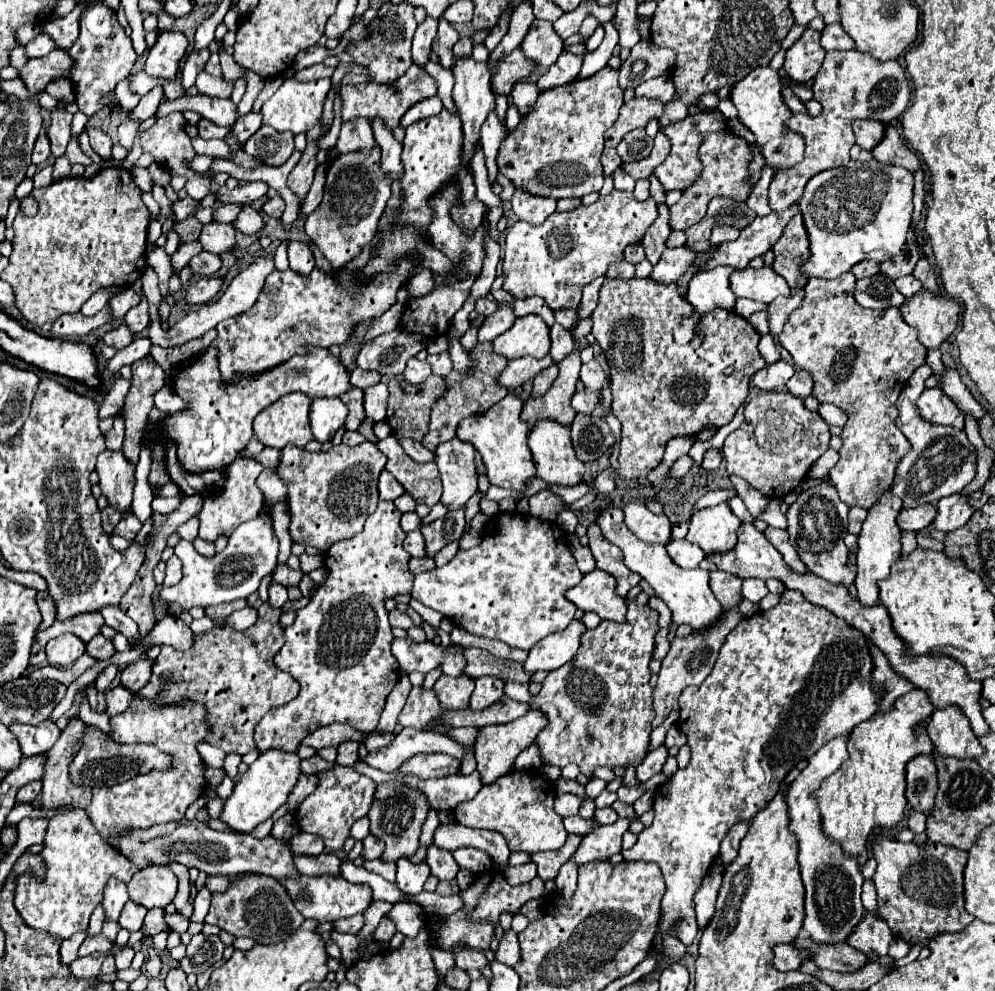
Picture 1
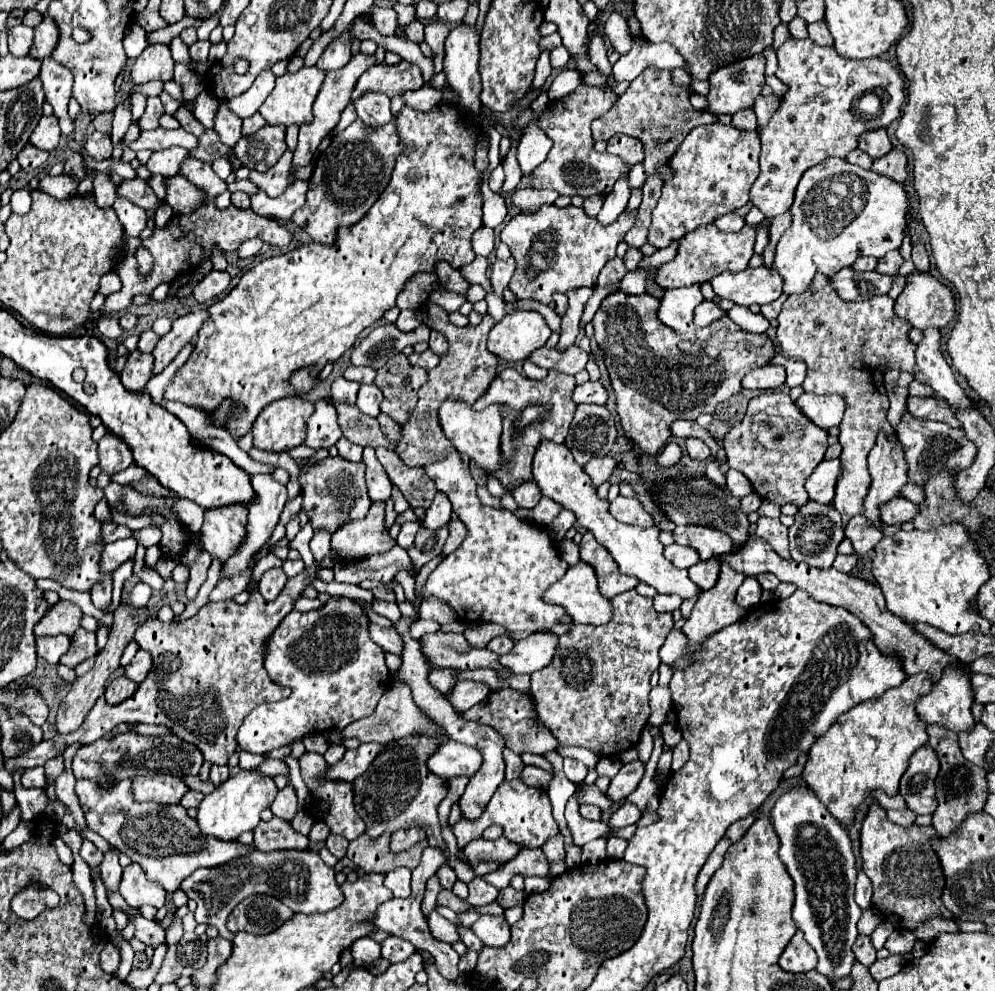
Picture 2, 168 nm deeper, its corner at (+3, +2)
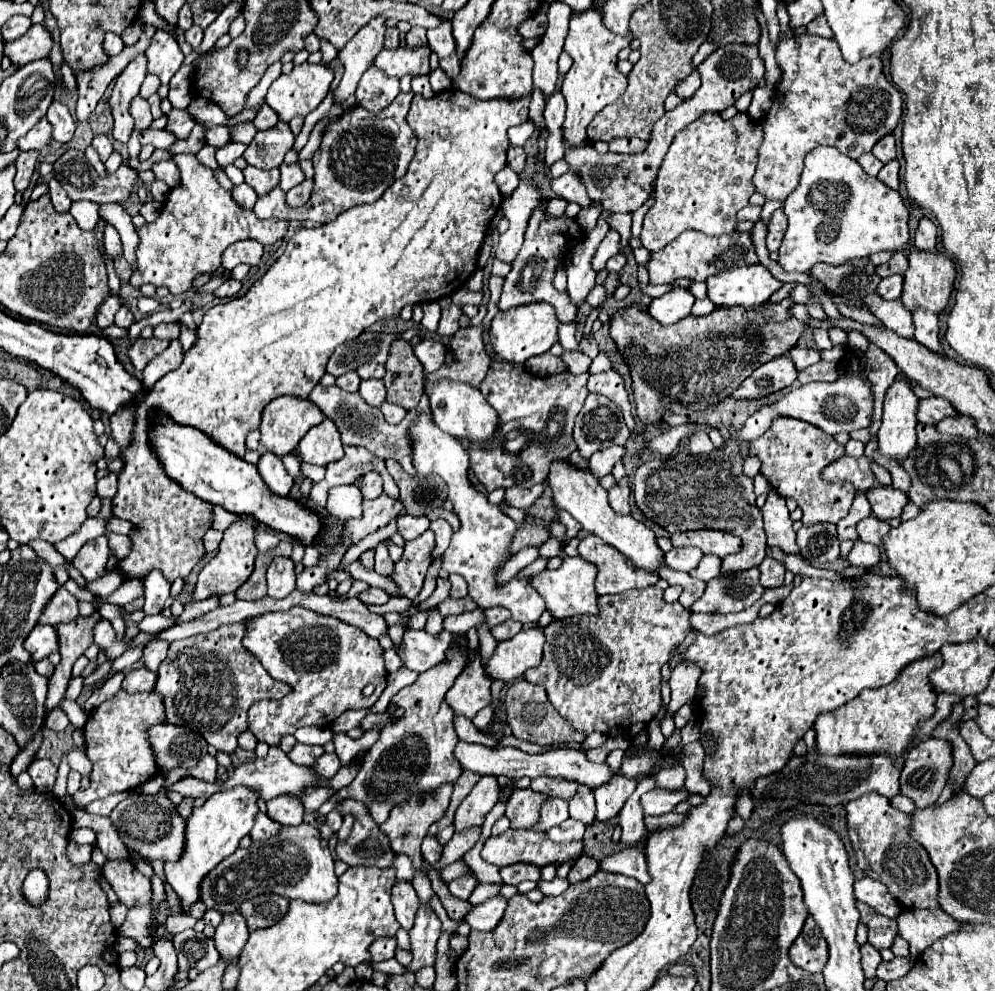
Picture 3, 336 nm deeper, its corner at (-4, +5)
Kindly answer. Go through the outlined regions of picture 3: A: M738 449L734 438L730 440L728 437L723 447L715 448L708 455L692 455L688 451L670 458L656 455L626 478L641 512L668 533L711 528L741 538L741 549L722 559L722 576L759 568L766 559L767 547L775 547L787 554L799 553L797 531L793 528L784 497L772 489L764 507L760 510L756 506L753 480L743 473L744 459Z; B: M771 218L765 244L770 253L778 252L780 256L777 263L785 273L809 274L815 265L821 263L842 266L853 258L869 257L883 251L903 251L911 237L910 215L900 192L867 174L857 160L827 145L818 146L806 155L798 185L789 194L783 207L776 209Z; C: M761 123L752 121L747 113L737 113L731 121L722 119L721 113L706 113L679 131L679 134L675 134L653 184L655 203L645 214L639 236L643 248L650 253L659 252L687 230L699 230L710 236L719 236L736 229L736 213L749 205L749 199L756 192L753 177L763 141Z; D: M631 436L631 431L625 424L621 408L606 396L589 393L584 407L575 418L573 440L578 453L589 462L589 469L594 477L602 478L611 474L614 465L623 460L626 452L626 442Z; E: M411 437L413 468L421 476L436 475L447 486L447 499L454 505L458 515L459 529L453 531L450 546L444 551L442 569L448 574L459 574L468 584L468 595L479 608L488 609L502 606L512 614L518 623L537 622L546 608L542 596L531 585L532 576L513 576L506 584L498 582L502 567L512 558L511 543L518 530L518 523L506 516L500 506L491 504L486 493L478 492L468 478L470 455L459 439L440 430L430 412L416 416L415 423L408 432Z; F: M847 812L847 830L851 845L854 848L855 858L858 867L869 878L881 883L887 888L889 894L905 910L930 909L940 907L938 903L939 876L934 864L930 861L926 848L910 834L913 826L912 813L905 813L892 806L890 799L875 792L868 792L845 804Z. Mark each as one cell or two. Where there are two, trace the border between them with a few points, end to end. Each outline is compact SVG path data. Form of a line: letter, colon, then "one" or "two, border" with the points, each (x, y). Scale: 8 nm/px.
A: two, border (761, 510), (762, 527), (766, 536), (767, 546)
B: two, border (783, 207), (782, 209), (786, 216), (786, 228), (778, 251)
C: one
D: two, border (624, 446), (614, 444), (599, 449), (588, 460)
E: one
F: one

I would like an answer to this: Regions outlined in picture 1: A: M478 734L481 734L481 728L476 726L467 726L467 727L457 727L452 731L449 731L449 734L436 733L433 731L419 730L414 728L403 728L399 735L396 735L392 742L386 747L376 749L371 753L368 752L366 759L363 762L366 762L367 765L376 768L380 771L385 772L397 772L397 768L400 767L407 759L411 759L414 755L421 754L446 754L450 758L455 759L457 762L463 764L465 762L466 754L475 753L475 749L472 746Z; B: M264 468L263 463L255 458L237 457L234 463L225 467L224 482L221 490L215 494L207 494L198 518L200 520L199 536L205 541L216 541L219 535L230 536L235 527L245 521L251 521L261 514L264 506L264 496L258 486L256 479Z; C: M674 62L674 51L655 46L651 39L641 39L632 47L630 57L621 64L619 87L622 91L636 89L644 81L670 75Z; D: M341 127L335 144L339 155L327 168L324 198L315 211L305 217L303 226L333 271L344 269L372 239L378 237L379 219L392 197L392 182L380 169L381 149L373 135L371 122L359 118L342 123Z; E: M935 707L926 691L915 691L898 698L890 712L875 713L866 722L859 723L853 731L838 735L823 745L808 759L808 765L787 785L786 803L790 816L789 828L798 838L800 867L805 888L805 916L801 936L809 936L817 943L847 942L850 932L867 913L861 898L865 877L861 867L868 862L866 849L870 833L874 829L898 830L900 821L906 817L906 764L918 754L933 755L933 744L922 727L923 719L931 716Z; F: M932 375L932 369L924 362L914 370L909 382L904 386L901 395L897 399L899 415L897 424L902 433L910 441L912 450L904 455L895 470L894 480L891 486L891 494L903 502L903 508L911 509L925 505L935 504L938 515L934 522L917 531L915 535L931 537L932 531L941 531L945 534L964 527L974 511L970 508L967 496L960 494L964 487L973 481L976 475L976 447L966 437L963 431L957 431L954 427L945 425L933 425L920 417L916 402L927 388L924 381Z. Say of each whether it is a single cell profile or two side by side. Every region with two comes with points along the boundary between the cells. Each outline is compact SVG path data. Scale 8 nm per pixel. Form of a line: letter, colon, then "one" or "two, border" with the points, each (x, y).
A: two, border (448, 735), (462, 743), (471, 745)
B: one
C: one
D: two, border (378, 148), (374, 147), (366, 151), (358, 150), (339, 153)
E: two, border (851, 732), (845, 760), (820, 783), (813, 798), (821, 833), (860, 867)
F: two, border (959, 494), (949, 494), (940, 498), (937, 504)

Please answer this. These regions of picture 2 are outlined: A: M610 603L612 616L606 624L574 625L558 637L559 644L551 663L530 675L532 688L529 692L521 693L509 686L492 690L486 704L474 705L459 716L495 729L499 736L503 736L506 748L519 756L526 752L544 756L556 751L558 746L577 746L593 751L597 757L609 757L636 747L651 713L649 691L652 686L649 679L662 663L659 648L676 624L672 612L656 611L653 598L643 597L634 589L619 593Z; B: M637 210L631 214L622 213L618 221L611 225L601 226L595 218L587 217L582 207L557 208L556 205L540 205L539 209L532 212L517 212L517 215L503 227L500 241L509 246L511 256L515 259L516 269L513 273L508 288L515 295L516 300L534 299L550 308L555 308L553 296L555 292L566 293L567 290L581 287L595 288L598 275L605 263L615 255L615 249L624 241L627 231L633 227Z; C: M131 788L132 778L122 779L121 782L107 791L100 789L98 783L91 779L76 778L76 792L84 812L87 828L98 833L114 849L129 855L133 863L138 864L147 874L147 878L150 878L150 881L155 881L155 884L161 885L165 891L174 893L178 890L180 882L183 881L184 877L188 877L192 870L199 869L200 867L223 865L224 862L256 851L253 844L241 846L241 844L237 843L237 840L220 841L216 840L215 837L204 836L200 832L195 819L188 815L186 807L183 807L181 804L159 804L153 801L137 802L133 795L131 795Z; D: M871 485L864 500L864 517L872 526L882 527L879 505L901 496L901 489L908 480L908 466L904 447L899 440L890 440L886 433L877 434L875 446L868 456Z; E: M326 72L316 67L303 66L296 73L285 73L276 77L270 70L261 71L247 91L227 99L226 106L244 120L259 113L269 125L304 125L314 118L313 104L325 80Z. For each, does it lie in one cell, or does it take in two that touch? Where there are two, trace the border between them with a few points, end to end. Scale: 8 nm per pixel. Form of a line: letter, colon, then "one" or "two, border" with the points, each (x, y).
A: two, border (529, 691), (533, 699), (537, 718), (554, 734), (558, 745)
B: one
C: one
D: one
E: two, border (276, 77), (273, 88), (258, 107), (258, 111)

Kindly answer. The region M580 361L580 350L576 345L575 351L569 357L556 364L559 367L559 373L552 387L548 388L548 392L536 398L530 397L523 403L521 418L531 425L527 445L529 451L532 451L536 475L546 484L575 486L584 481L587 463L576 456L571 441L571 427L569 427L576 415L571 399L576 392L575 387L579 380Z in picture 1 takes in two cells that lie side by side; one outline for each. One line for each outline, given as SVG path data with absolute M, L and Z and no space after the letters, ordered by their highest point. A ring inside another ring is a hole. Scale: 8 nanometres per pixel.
M578 345L569 357L557 363L559 373L548 392L536 398L528 398L523 403L521 418L531 426L539 419L554 419L563 426L572 424L576 411L572 408L571 399L576 392L576 383L581 370L581 358Z
M539 419L531 426L527 438L529 451L532 451L533 461L536 467L536 475L546 484L558 486L575 486L584 481L585 466L587 463L578 459L571 441L571 427L563 426L554 419Z

